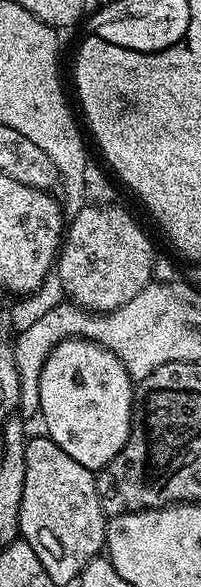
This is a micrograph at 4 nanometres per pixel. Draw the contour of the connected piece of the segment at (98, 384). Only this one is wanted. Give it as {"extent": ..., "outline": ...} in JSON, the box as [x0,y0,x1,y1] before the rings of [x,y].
{"extent":[39,339,134,473],"outline":[[[67,339],[62,341],[50,353],[50,357],[46,357],[46,365],[42,369],[42,377],[40,378],[40,410],[39,418],[44,418],[43,430],[49,439],[53,439],[58,446],[66,453],[70,453],[70,457],[74,457],[74,461],[78,461],[78,465],[82,465],[88,471],[99,473],[107,467],[115,455],[120,452],[126,445],[126,441],[132,432],[132,412],[134,410],[134,381],[126,373],[126,369],[122,365],[122,361],[118,361],[118,357],[114,357],[114,353],[110,353],[100,343],[91,343],[88,339]]]}

